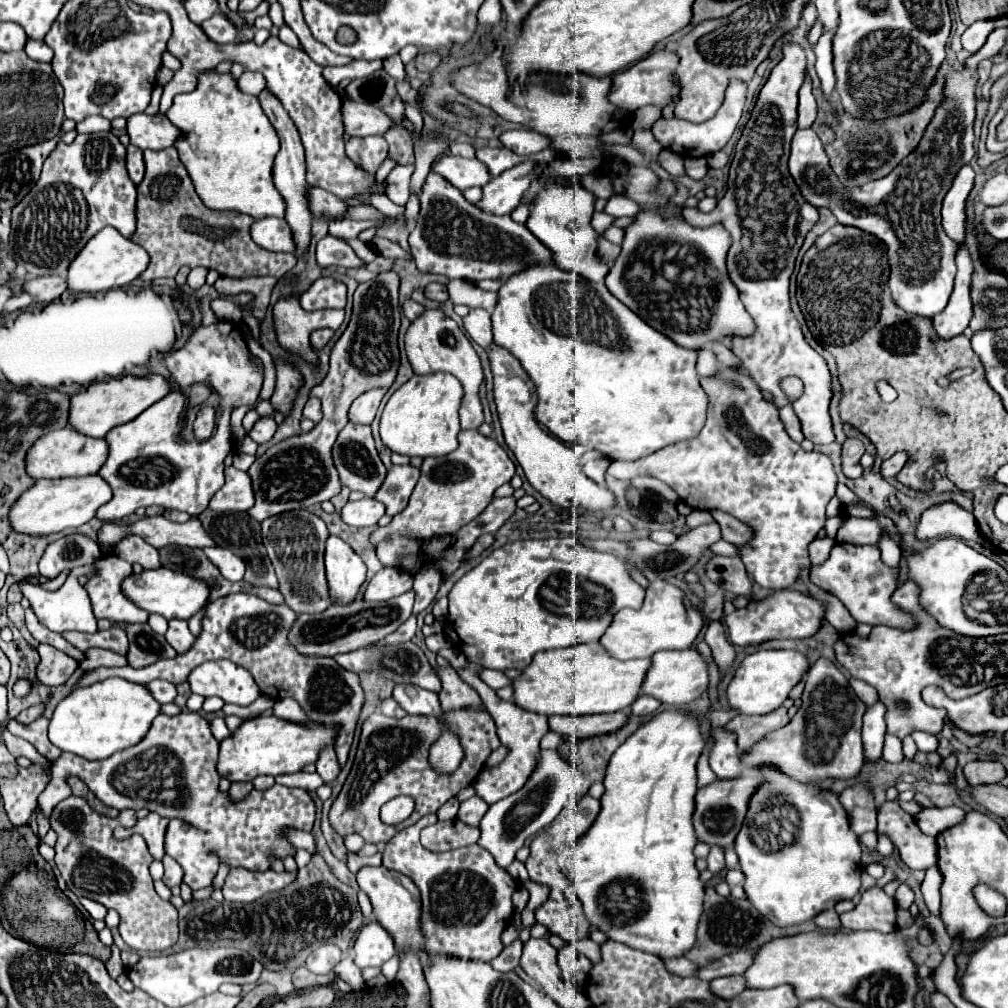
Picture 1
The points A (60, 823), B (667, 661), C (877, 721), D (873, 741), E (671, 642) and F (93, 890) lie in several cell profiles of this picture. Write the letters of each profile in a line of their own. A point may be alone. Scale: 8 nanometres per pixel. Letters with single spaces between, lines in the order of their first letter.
A F
B
C D
E

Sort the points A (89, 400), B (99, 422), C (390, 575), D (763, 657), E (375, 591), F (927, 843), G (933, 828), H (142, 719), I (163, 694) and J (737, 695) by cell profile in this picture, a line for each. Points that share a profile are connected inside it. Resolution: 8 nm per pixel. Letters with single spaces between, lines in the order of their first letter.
A B
C E
D J
F
G
H
I

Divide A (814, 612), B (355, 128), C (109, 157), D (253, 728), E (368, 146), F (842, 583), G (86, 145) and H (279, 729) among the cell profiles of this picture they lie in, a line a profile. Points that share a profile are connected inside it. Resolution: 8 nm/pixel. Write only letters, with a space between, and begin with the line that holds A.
A
B
C G
D H
E
F

